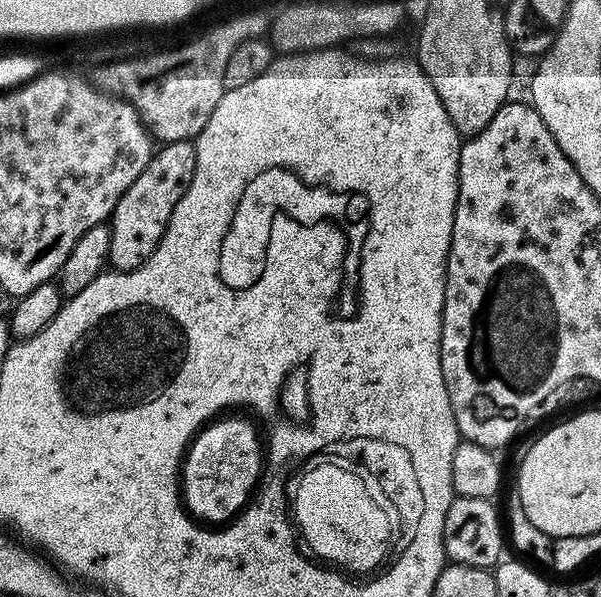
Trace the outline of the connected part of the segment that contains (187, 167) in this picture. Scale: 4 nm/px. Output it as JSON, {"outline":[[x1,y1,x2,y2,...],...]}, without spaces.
{"outline":[[192,140,167,141,158,149,161,150,149,162,144,162,139,179,135,179,135,183,123,191,108,222,111,231,109,265,119,273,137,269,151,259,171,223,171,211,175,211,175,203,183,199,193,178,197,146]]}

